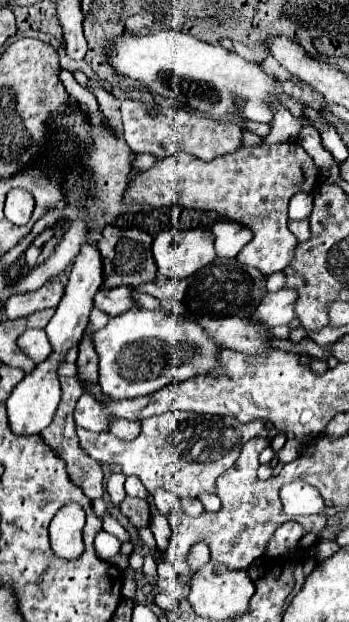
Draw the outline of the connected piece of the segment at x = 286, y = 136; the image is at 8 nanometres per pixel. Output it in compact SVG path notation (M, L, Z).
M279 110L275 114L275 118L271 120L271 132L263 138L265 144L277 144L277 142L289 142L289 140L297 140L301 128L303 128L305 120L295 118L293 114L289 114L289 110Z

